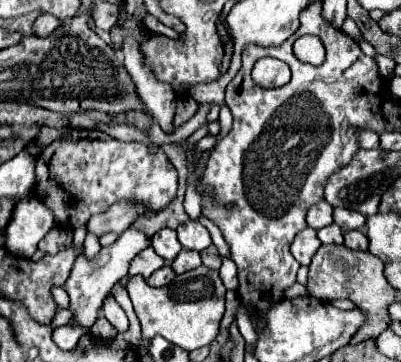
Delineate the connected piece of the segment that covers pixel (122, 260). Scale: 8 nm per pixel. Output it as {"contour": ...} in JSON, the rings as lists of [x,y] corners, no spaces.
{"contour":[[[128,228],[126,232],[122,232],[118,236],[118,240],[110,246],[110,248],[102,248],[100,254],[94,258],[94,260],[86,260],[84,256],[78,256],[74,266],[72,266],[72,272],[68,276],[68,280],[64,282],[64,290],[66,294],[70,296],[70,306],[68,310],[72,312],[72,320],[70,324],[72,326],[82,326],[86,330],[90,330],[90,326],[96,322],[96,318],[100,316],[100,308],[102,308],[102,300],[104,296],[112,290],[112,286],[128,276],[128,264],[130,260],[140,252],[144,250],[146,246],[150,246],[150,238],[146,238],[146,234],[138,232],[136,228]]]}

